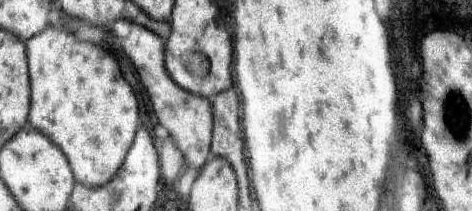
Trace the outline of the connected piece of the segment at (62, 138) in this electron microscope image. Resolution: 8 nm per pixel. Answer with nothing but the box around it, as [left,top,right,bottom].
[26,27,138,187]

